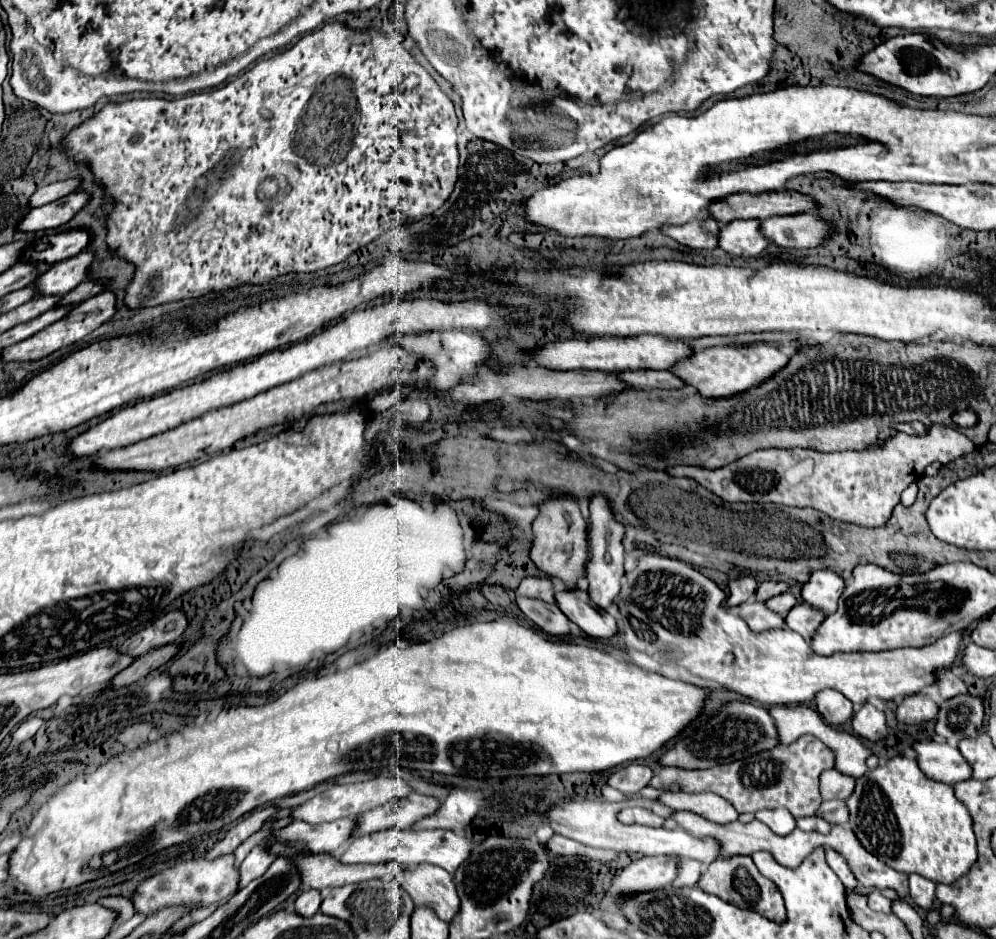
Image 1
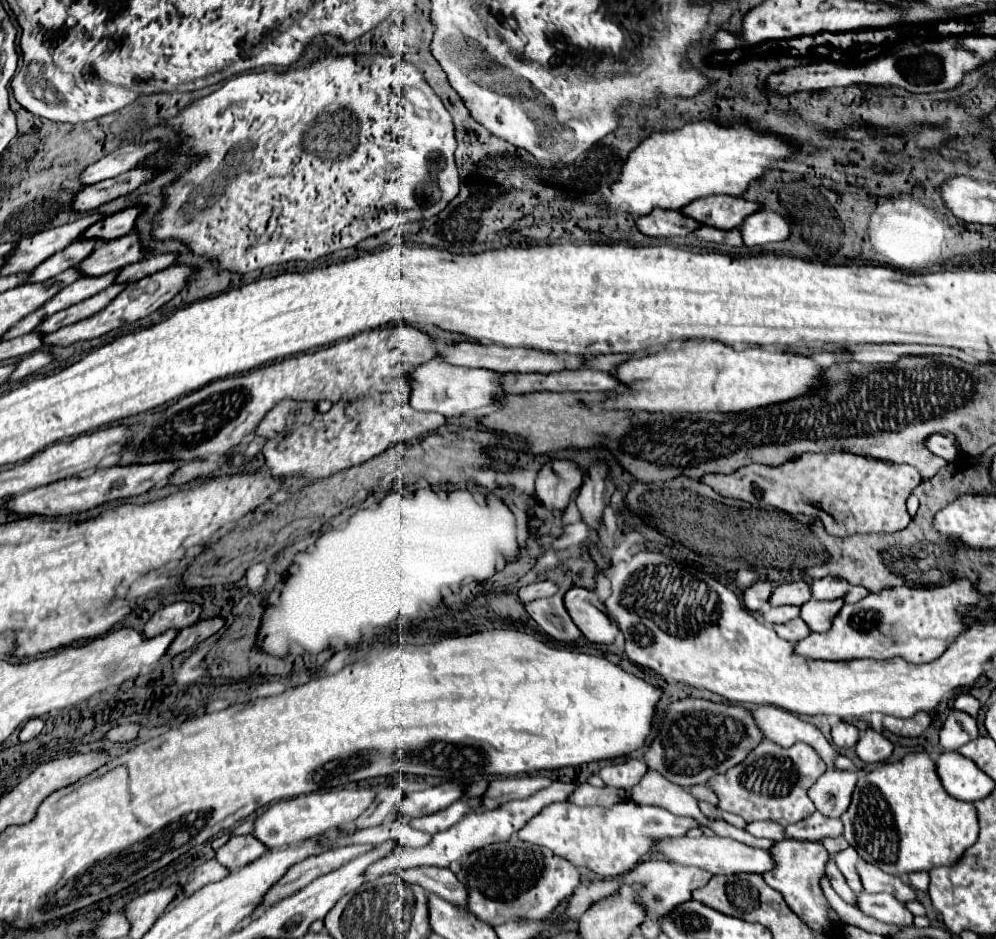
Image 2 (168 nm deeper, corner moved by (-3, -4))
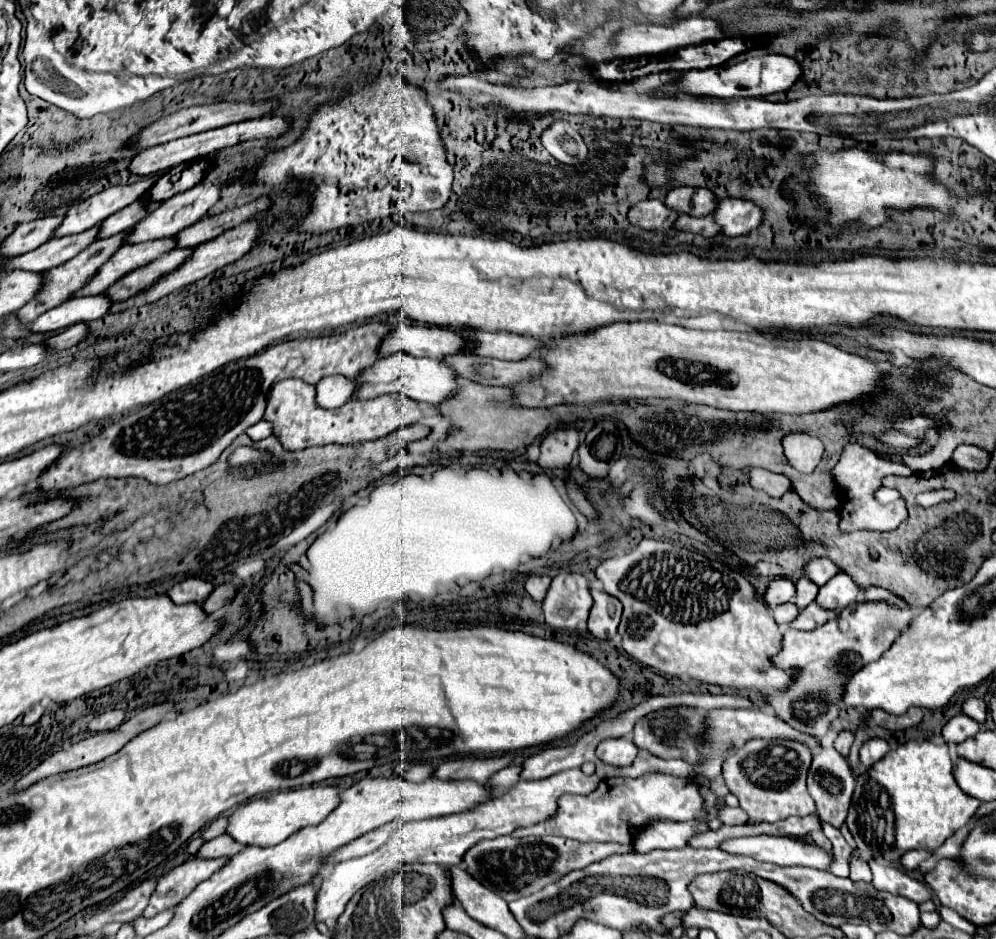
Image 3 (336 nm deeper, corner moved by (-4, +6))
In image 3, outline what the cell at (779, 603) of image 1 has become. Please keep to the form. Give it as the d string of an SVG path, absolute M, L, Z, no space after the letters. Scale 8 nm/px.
M784 603L784 605L776 607L776 609L772 609L772 615L774 615L774 621L776 621L778 625L788 625L790 621L796 619L798 607L792 605L792 603Z

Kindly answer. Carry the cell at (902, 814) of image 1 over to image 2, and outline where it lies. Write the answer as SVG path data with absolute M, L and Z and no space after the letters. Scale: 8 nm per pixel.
M909 753L861 777L851 807L841 815L841 821L845 825L843 837L859 857L891 875L949 867L979 837L973 803L947 795L927 753Z

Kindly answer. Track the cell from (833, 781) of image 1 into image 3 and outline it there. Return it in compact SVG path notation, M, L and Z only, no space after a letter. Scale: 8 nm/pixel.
M820 747L814 753L812 765L808 769L808 793L814 799L816 813L820 815L822 821L826 821L834 827L844 825L846 815L848 815L848 807L850 807L850 799L854 793L854 777L848 767L848 761L834 747Z

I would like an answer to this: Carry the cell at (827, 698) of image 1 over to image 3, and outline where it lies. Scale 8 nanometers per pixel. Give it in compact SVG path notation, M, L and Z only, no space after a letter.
M842 731L842 733L836 737L836 741L834 741L834 749L840 751L842 757L848 757L848 751L850 751L852 741L854 741L854 735L852 735L850 731Z

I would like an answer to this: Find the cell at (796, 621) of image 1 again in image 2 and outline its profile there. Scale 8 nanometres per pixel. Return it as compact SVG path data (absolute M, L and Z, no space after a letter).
M809 599L803 607L801 607L801 619L807 623L807 627L811 631L827 631L831 627L831 621L835 617L835 613L839 613L839 609L843 607L843 601L815 601Z

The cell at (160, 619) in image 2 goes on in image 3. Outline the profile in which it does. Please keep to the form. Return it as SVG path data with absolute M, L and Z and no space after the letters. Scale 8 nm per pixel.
M188 577L180 583L176 583L172 589L170 589L170 599L174 603L192 603L192 601L206 601L208 595L212 593L214 585L204 581L204 579L198 579L198 577Z

